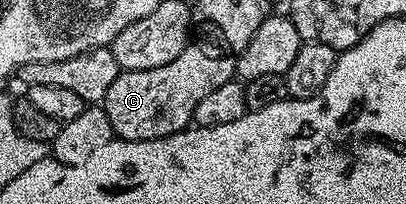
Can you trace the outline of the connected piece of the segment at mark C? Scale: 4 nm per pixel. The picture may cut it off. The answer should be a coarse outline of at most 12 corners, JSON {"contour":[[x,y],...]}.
{"contour":[[194,47],[123,71],[103,102],[123,141],[154,141],[193,121],[237,62]]}

